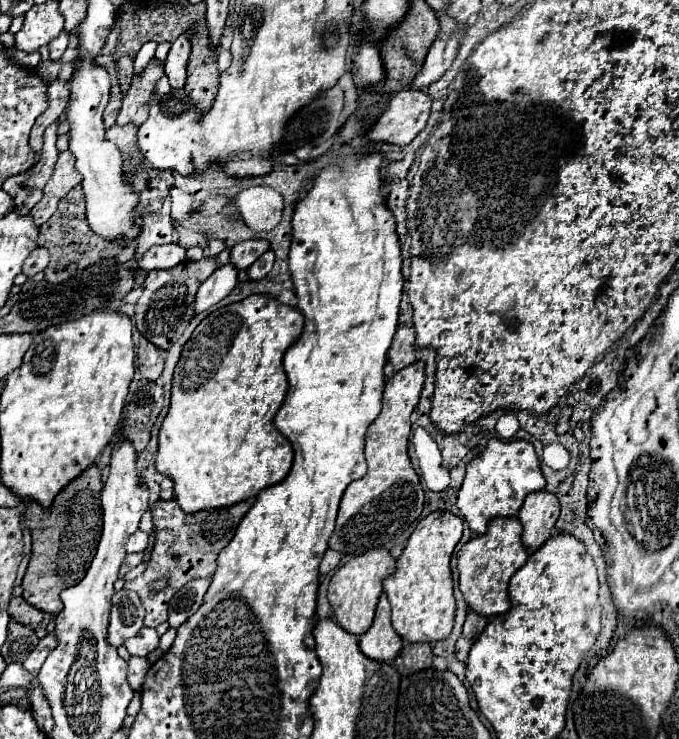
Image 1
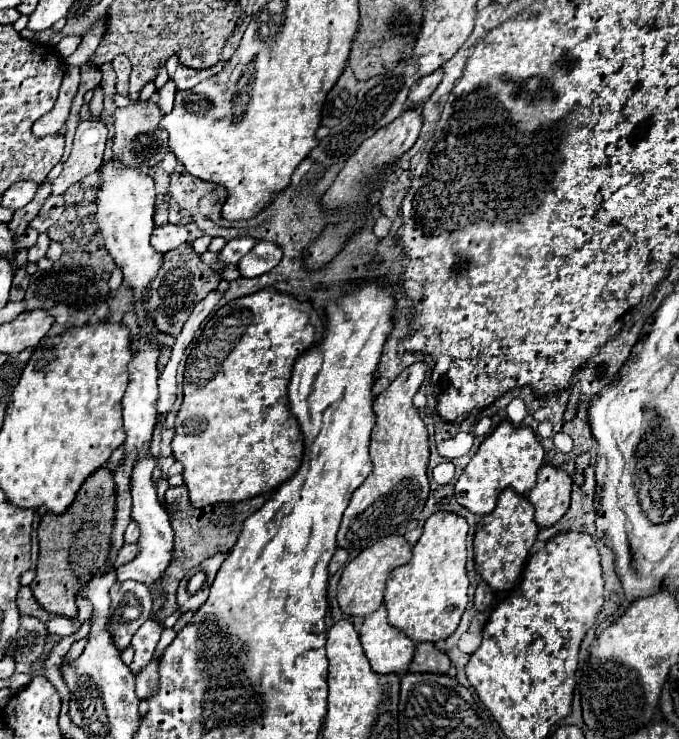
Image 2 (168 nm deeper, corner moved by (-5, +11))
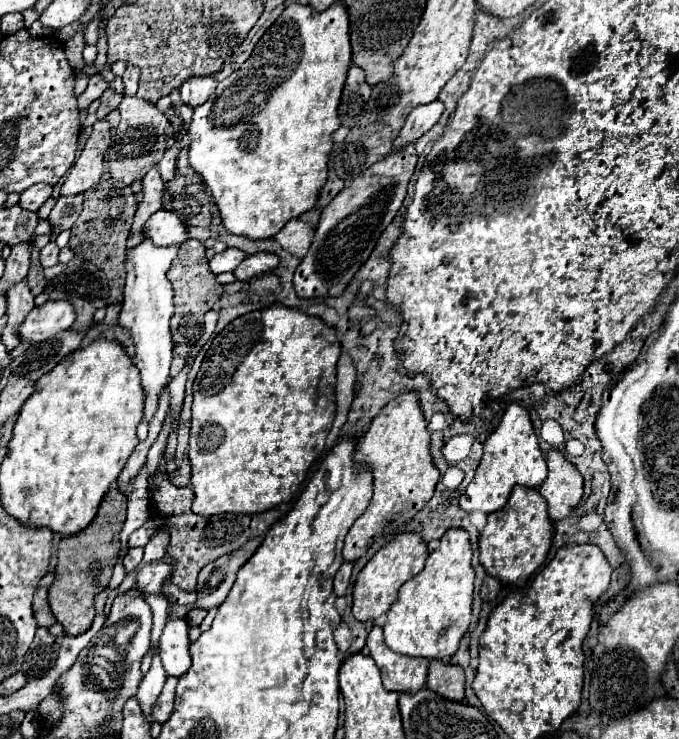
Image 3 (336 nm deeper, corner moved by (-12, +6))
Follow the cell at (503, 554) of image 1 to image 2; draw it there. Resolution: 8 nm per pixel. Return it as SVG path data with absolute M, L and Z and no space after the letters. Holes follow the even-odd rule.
M505 490L499 496L497 508L491 514L481 516L477 522L477 532L473 540L475 564L481 568L483 580L497 592L509 592L517 586L523 564L539 532L539 526L535 524L533 514L535 514L535 508L527 500L527 496L513 490Z

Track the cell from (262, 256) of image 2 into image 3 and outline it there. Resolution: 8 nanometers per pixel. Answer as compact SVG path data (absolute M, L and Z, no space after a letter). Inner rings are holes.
M264 251L264 253L248 255L248 257L236 267L234 275L236 275L236 279L240 279L240 281L248 281L248 279L252 279L252 277L256 277L256 275L262 275L262 273L266 273L266 271L270 271L270 269L276 269L278 265L280 265L280 257L278 257L276 253Z

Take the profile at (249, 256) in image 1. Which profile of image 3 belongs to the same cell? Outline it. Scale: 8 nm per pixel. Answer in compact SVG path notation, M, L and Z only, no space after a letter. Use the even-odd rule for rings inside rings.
M226 249L224 253L218 253L212 261L210 261L210 269L212 273L226 273L226 271L234 271L242 261L244 261L246 253L240 249Z

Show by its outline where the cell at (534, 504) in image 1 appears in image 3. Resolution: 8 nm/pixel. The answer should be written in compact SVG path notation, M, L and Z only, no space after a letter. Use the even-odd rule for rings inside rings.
M556 449L546 455L546 463L548 463L548 477L538 487L538 491L548 503L550 521L556 523L556 521L568 517L580 503L582 475Z

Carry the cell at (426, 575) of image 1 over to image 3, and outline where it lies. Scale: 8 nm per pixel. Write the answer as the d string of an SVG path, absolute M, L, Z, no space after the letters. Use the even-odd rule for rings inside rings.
M462 527L448 529L440 537L440 545L428 555L426 567L400 587L396 601L386 613L384 641L392 651L426 659L444 659L456 653L472 615L474 569L470 561L472 545L468 531Z

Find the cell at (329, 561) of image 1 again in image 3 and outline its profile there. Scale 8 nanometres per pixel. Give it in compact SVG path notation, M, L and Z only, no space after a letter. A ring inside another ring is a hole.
M344 561L342 567L338 569L336 577L334 577L334 593L336 595L344 595L346 593L346 587L350 583L350 575L352 575L352 563Z

